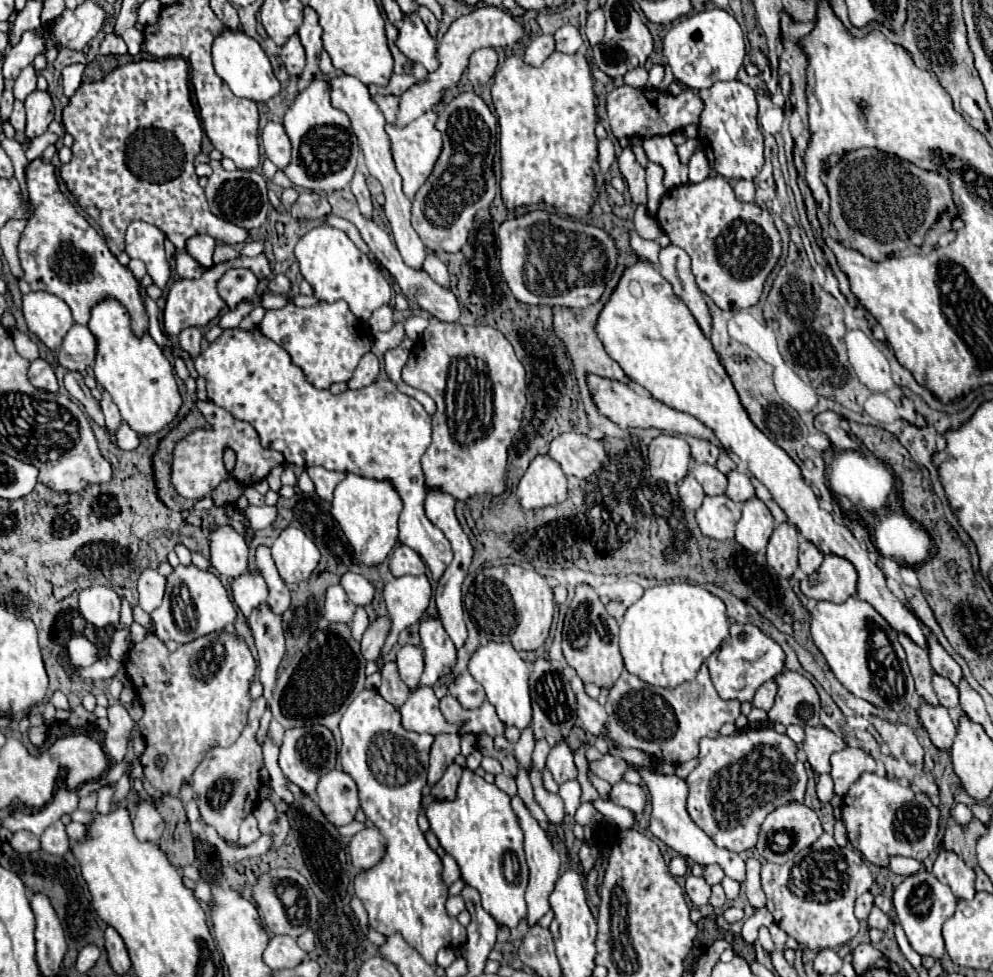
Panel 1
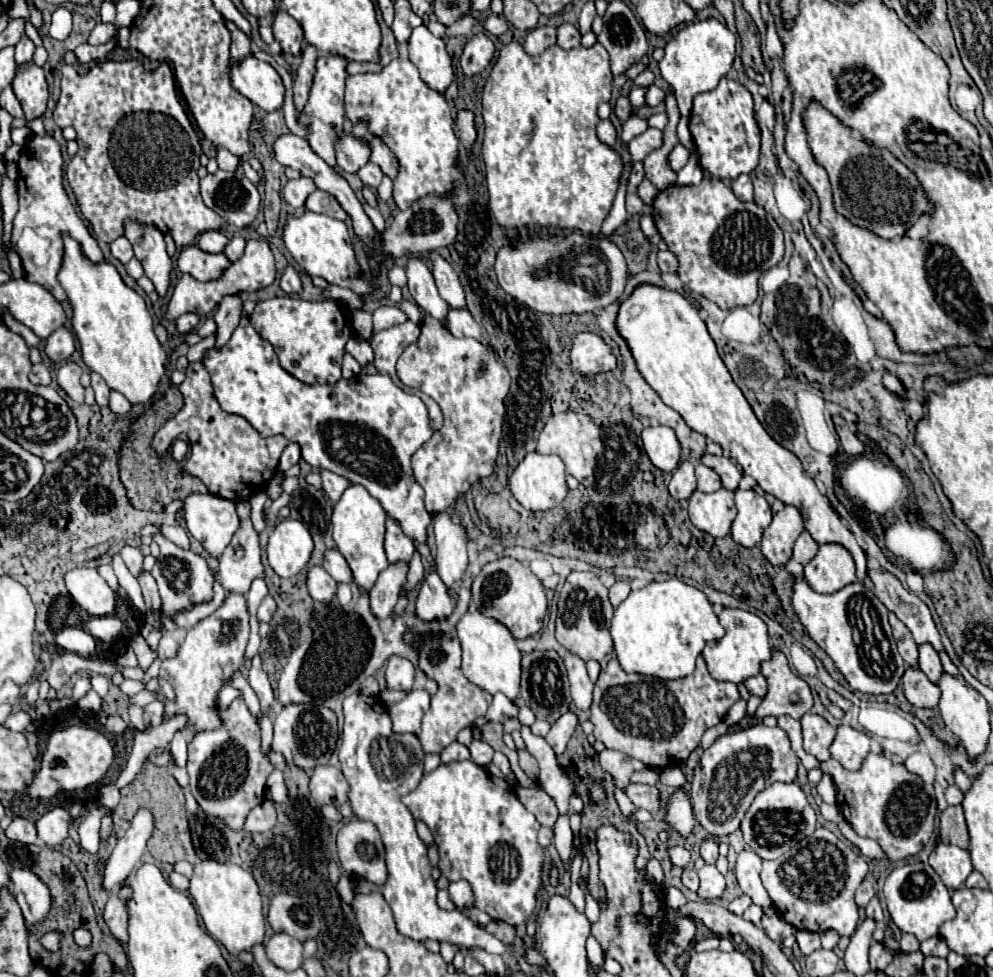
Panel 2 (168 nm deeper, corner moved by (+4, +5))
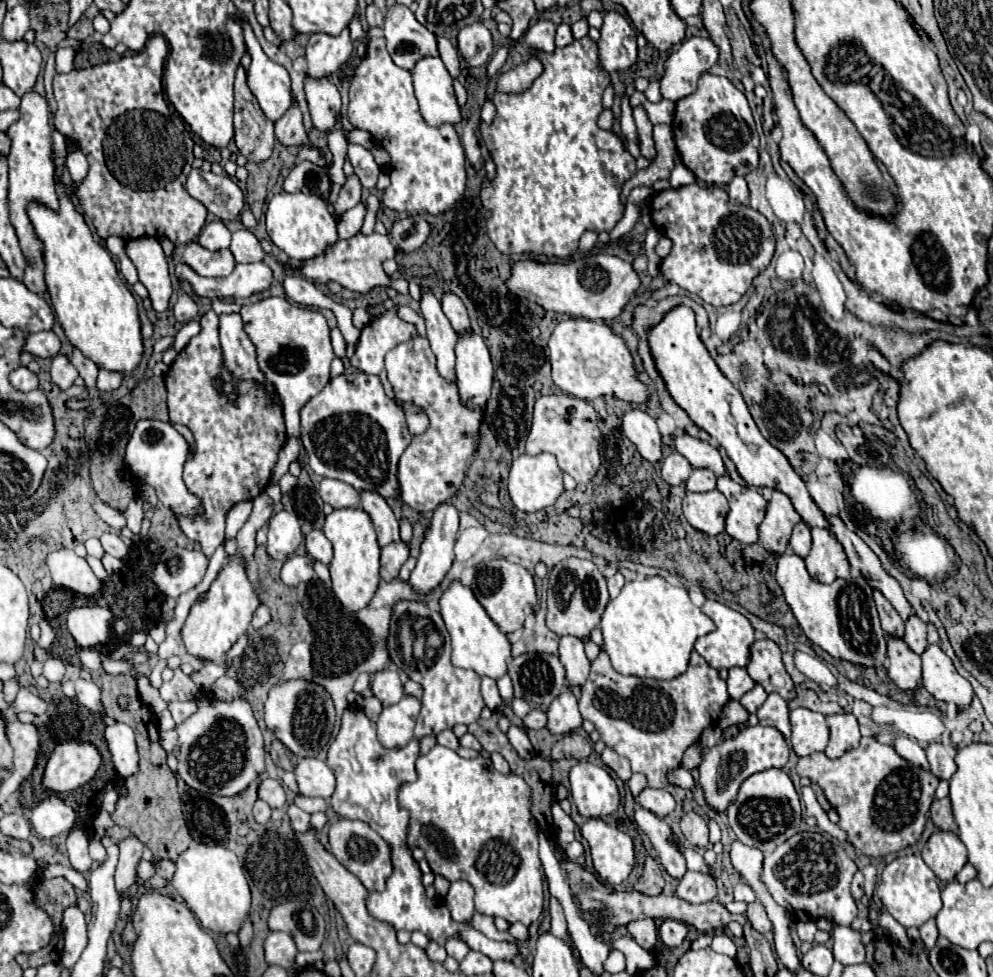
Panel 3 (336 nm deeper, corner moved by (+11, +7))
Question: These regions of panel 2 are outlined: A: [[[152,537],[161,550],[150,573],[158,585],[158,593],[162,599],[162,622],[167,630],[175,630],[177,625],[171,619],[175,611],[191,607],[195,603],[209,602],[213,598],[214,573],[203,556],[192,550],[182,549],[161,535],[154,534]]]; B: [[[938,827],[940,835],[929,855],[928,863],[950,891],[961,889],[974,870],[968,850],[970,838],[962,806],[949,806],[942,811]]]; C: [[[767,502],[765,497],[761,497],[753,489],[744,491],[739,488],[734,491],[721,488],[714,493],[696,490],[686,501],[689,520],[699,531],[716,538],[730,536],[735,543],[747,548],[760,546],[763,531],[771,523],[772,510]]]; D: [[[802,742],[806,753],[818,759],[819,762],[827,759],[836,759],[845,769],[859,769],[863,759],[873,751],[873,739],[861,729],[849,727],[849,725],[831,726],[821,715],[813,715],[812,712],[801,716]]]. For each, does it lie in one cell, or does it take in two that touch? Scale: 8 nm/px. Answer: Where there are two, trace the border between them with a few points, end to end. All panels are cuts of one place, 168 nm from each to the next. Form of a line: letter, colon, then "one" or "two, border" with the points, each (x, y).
A: one
B: two, border (938, 841), (957, 844), (967, 849)
C: two, border (734, 491), (736, 515), (732, 520), (730, 535)
D: two, border (836, 727), (834, 738), (829, 748), (831, 757)

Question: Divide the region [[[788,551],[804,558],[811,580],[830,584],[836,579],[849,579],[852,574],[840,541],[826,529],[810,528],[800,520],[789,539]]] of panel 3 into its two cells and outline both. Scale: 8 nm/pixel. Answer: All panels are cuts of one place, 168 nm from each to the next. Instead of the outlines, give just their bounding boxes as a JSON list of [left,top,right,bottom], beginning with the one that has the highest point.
[[788,520,812,558],[804,528,852,584]]

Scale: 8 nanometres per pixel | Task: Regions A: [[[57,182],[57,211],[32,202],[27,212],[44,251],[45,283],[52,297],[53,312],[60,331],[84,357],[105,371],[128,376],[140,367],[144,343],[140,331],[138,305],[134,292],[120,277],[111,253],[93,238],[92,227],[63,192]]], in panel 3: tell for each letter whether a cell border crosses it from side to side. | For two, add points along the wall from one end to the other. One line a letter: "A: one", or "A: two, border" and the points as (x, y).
A: one

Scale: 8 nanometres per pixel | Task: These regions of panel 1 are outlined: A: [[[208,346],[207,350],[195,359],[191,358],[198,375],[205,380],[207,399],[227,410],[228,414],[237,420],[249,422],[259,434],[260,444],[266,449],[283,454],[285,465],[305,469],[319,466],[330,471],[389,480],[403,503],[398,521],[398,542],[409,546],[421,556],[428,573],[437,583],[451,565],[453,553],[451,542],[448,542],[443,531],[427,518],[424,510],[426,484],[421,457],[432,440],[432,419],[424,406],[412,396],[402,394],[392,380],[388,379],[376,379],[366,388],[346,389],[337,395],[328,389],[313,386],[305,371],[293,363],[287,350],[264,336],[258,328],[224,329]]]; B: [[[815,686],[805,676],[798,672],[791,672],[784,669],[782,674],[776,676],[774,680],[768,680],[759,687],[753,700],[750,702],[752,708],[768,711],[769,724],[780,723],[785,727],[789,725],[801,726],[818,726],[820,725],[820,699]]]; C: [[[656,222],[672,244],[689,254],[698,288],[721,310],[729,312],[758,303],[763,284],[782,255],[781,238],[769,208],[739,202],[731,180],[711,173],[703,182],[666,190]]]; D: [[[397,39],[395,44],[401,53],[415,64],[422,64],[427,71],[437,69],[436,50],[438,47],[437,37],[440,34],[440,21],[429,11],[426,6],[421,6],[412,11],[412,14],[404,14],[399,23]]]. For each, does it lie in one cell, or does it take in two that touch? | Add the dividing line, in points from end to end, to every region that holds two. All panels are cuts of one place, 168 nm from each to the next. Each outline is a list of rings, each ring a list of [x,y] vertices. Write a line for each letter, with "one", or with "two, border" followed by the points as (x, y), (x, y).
A: one
B: two, border (774, 679), (777, 691), (773, 705), (768, 711)
C: one
D: two, border (416, 11), (426, 30), (436, 38)

